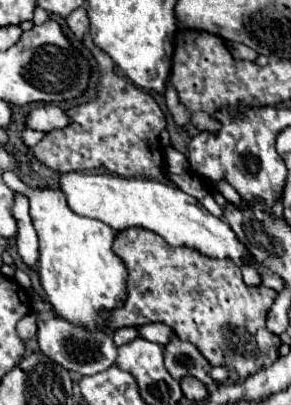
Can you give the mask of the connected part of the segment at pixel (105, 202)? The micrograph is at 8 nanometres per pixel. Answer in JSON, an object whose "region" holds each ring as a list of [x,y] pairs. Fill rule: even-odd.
{"region":[[[73,171],[61,175],[59,185],[67,195],[69,207],[77,215],[99,219],[111,225],[115,231],[123,231],[129,227],[145,227],[161,235],[169,245],[187,245],[207,257],[231,257],[235,263],[251,261],[247,257],[247,249],[239,243],[239,239],[223,219],[213,217],[201,205],[199,199],[165,181],[127,179],[117,175],[83,175]]]}

